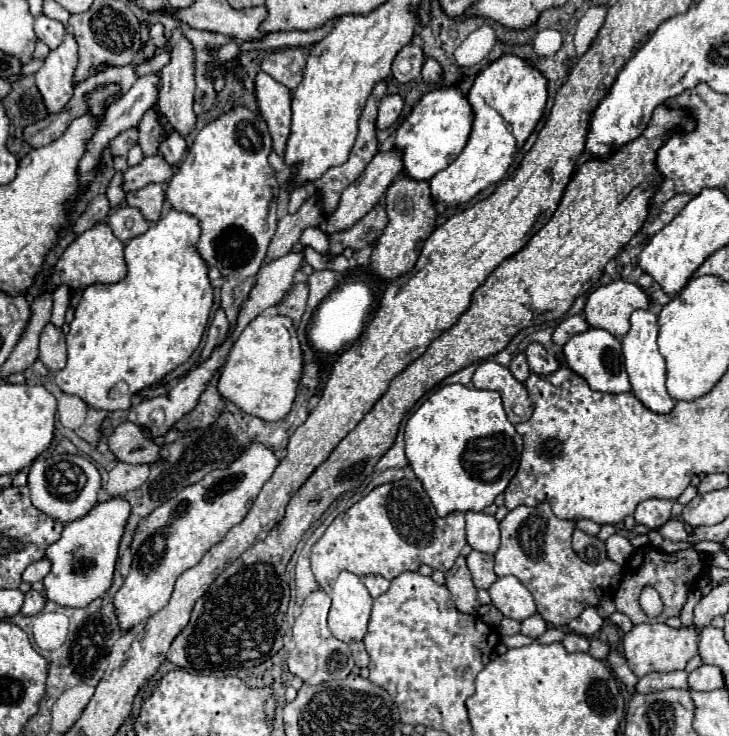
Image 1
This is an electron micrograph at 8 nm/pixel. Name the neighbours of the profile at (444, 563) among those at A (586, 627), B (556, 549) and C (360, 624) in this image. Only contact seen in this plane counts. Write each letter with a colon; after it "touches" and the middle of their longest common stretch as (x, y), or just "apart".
A: apart
B: apart
C: touches (347, 571)

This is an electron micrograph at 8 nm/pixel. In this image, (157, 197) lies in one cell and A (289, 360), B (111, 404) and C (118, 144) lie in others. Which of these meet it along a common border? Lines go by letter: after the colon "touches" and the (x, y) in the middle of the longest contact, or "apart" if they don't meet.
A: apart
B: touches (158, 219)
C: apart

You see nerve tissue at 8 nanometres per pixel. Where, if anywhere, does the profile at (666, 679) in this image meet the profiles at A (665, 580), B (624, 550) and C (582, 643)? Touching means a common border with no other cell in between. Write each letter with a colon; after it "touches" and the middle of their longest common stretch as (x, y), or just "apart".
A: apart
B: apart
C: apart

